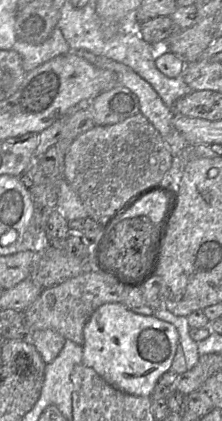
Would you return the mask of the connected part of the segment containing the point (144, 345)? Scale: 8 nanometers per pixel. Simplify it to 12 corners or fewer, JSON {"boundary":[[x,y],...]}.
{"boundary":[[119,302],[98,307],[82,363],[152,396],[179,346],[174,325]]}

